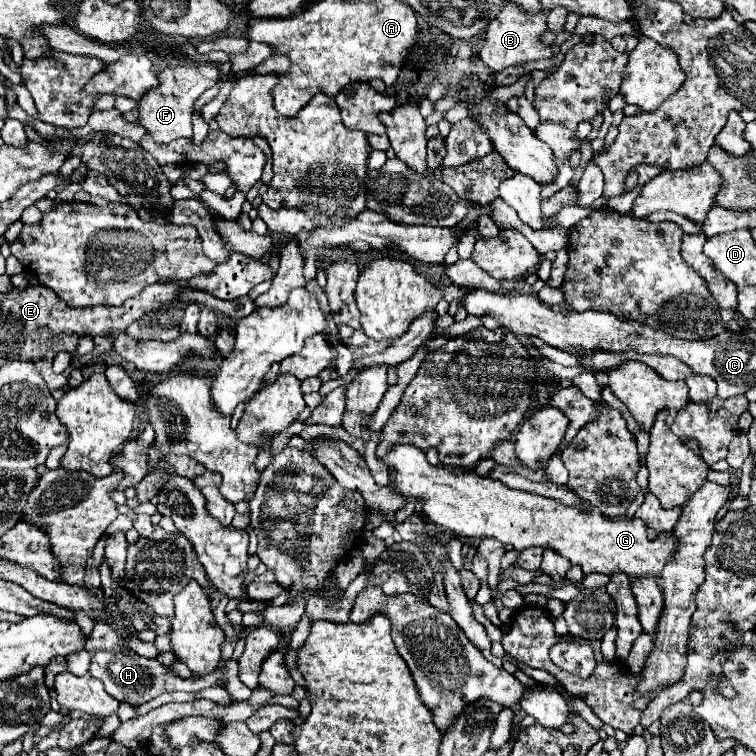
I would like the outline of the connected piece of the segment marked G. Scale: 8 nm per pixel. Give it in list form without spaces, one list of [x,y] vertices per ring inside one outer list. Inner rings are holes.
[[[397,444],[383,462],[389,468],[395,468],[395,474],[391,474],[391,486],[407,498],[421,500],[423,514],[431,522],[457,536],[495,538],[501,544],[511,544],[515,550],[547,546],[571,564],[579,564],[585,574],[609,574],[621,570],[627,576],[659,576],[665,562],[677,548],[673,532],[659,534],[655,540],[649,540],[647,526],[639,518],[609,520],[595,506],[567,506],[547,496],[507,488],[505,484],[499,484],[499,480],[487,480],[463,468],[431,466],[425,452],[415,446]]]

